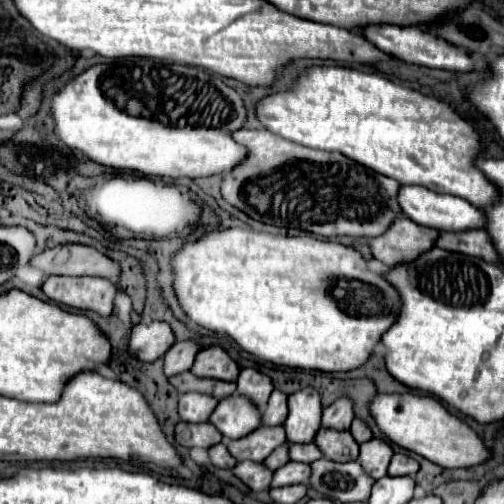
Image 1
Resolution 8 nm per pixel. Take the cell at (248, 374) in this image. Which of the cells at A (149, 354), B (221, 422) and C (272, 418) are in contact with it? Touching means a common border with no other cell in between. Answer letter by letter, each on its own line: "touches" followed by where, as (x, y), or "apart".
A: apart
B: touches (249, 399)
C: touches (267, 399)

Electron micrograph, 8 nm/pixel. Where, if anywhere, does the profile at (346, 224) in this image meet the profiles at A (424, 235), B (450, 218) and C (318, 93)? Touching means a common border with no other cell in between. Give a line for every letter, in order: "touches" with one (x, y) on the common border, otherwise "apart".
A: touches (386, 230)
B: touches (398, 201)
C: touches (333, 151)

